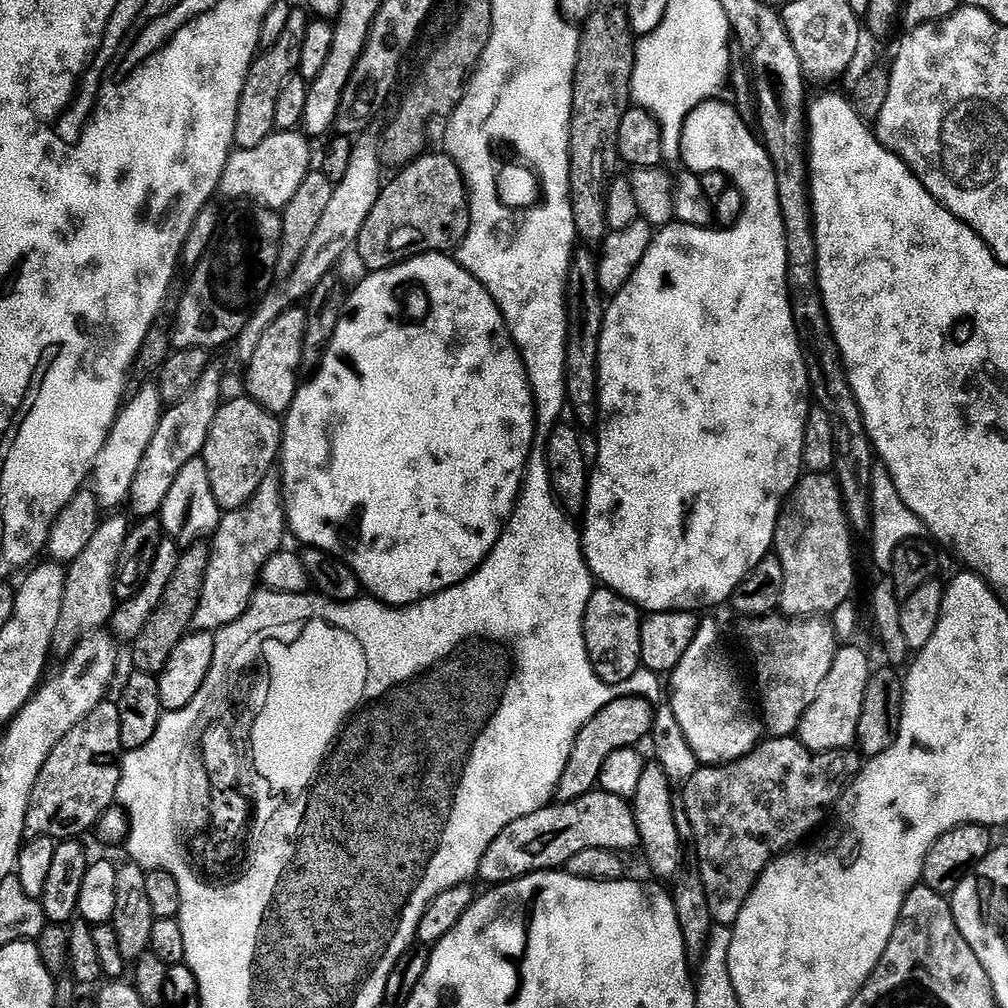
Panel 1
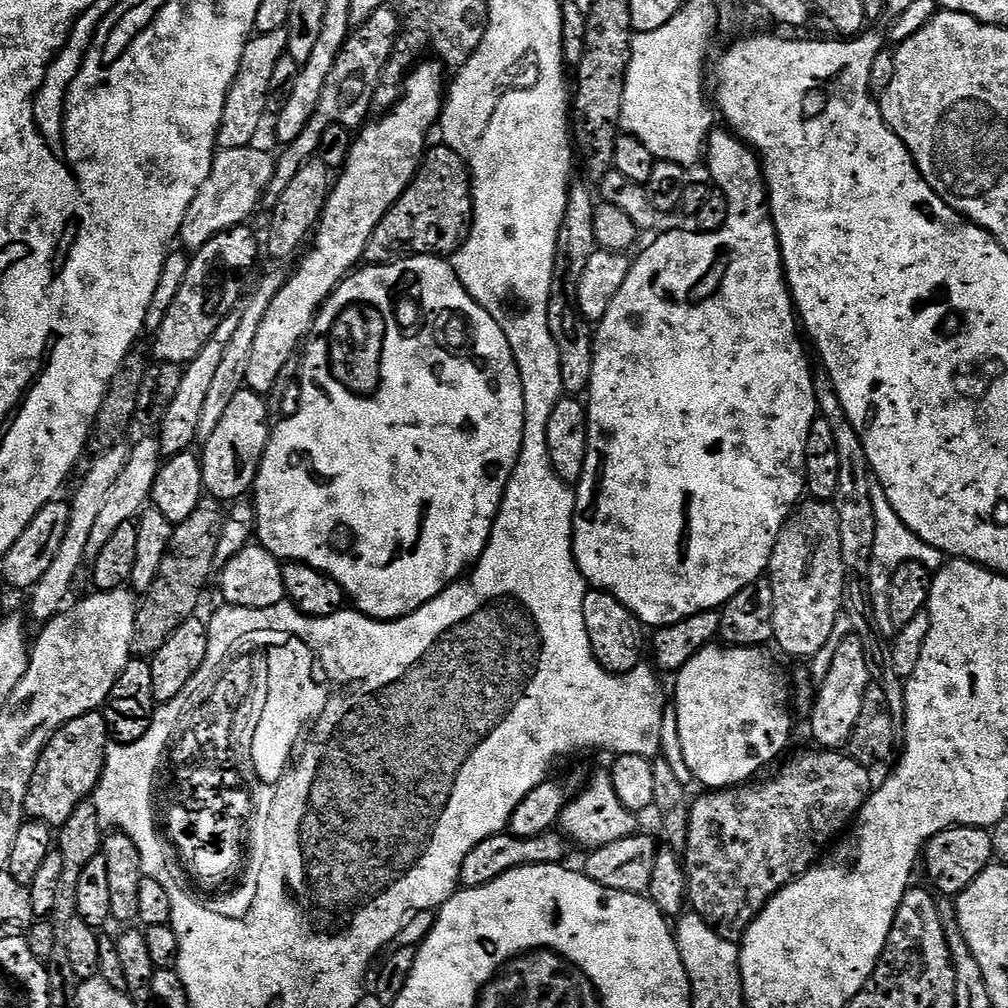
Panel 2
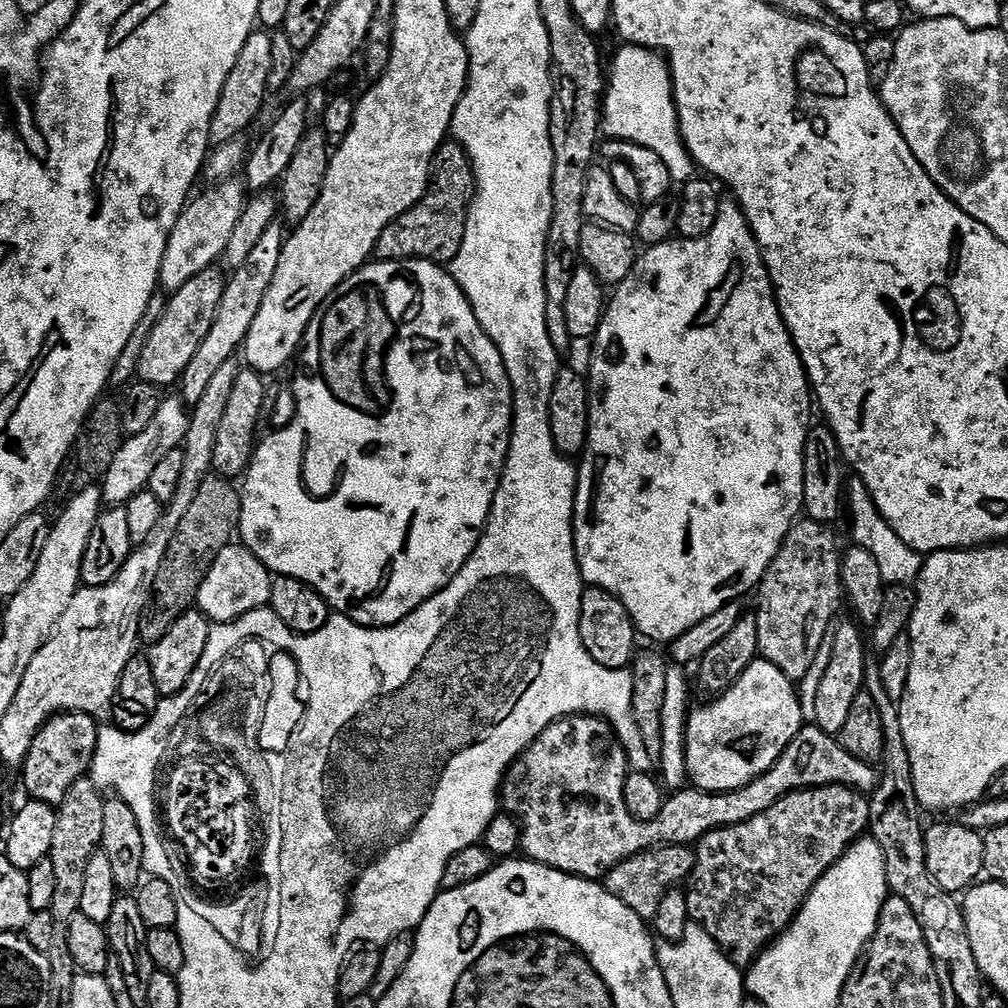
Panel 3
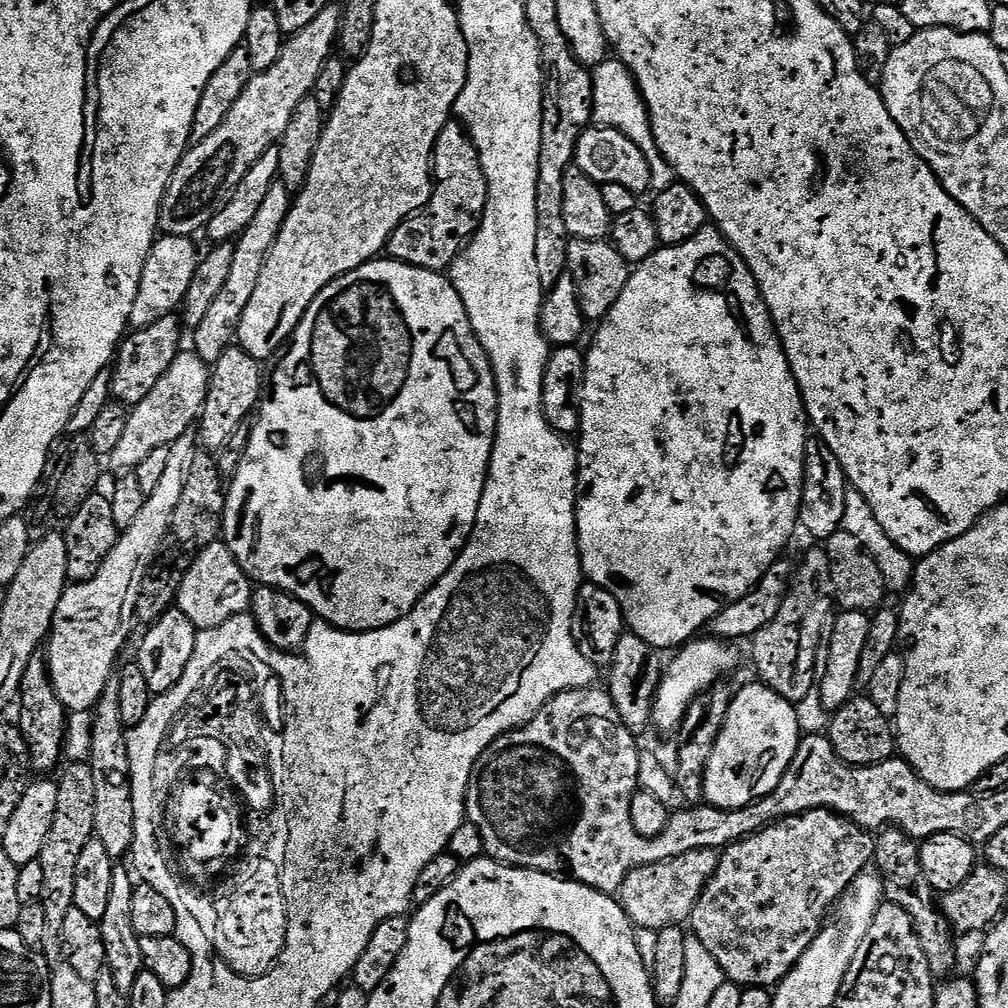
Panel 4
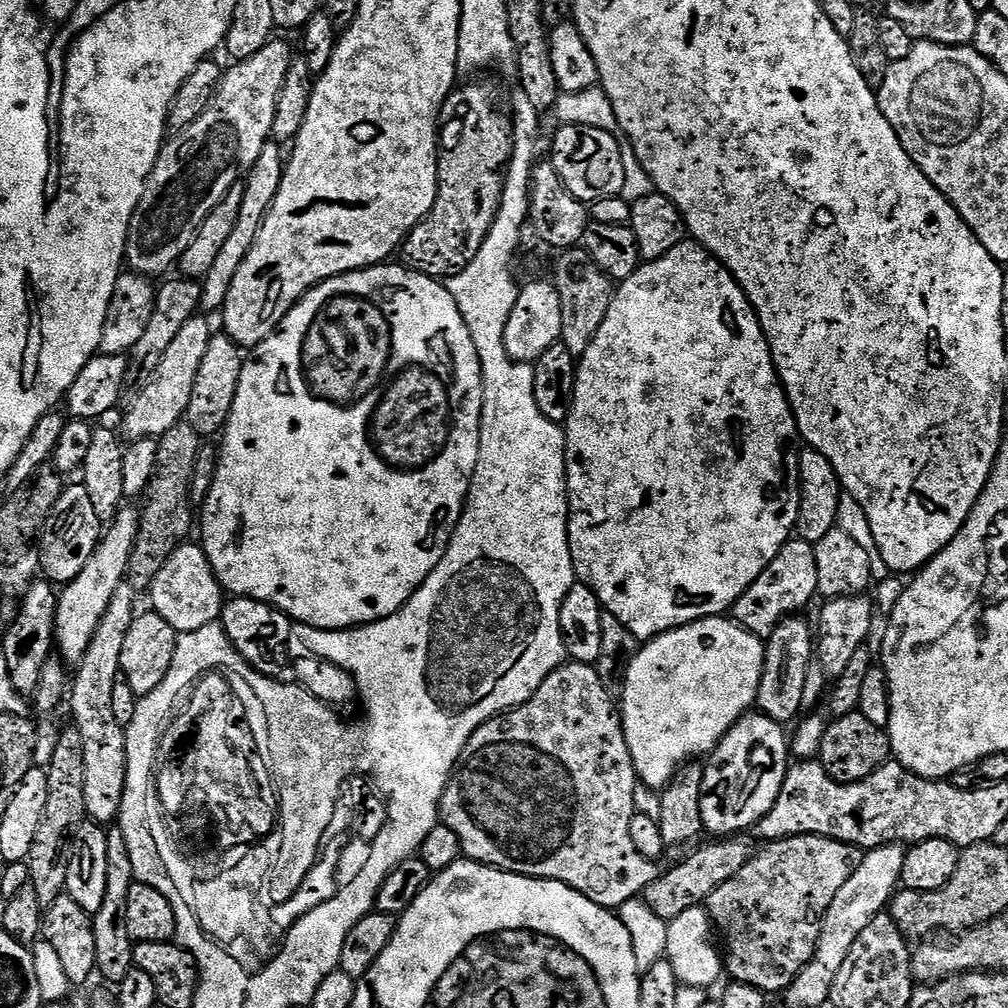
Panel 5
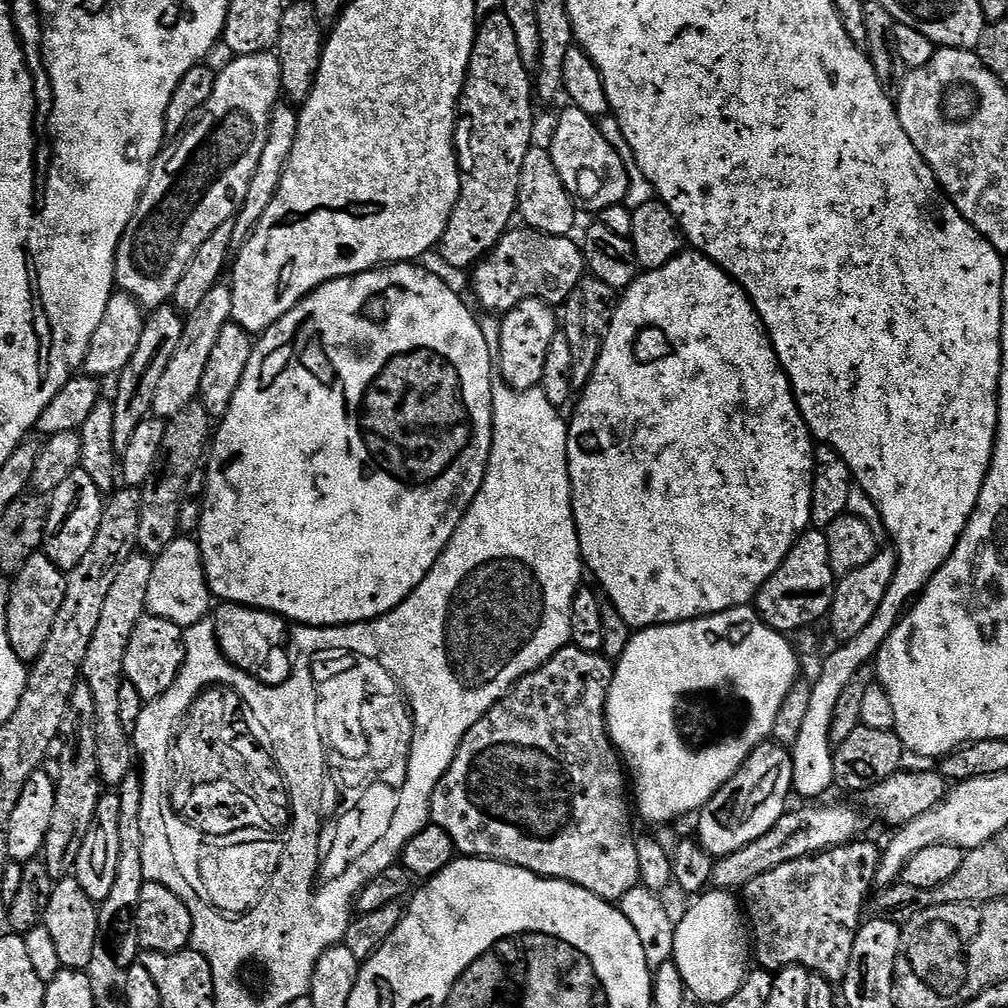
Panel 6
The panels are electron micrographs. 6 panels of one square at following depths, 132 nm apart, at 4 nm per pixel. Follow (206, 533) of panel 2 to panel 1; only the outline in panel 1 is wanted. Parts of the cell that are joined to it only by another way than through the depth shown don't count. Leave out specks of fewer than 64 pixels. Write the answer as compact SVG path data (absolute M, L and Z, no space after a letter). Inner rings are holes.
M197 542L187 545L180 552L174 572L170 574L170 580L166 582L161 601L150 614L146 624L142 626L142 632L138 634L138 638L131 641L133 664L131 667L135 671L159 674L170 658L174 646L178 646L178 642L182 642L182 638L188 635L192 628L194 610L198 610L198 602L202 594L204 572L208 569L209 551L207 543Z

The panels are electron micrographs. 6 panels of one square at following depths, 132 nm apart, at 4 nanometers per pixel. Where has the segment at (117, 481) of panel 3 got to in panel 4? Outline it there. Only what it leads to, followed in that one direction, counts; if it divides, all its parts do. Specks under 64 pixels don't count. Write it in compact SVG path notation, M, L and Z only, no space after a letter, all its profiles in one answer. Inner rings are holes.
M181 351L174 358L170 370L162 374L158 386L154 386L154 390L150 390L150 394L146 394L146 398L142 398L142 402L138 402L127 413L122 438L110 455L113 466L124 468L120 470L134 470L139 464L146 462L146 458L150 458L154 450L168 448L178 438L189 435L204 410L211 381L212 373L208 363L196 355L195 351Z

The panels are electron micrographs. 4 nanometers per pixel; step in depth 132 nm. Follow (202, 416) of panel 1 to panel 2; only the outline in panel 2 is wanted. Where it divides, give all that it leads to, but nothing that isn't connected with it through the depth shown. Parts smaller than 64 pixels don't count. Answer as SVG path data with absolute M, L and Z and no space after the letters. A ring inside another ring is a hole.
M240 310L232 312L229 316L224 316L218 326L218 330L214 330L210 342L206 342L206 346L202 346L198 358L194 358L189 364L183 365L178 394L170 402L165 417L162 418L158 425L161 457L177 456L189 451L193 447L192 443L197 443L196 431L198 430L198 421L202 414L202 405L206 403L206 393L210 391L210 385L214 377L216 377L222 353L226 351L226 345L229 344L231 336L234 335L234 329L238 327L238 322L241 319L242 311Z

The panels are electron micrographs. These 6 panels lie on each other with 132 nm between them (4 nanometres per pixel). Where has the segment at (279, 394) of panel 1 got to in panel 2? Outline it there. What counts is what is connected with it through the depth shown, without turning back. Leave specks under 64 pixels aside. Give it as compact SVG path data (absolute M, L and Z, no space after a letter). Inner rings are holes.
M417 63L416 67L408 74L404 94L400 101L394 107L387 109L386 114L381 115L384 116L381 120L374 121L375 119L373 119L371 122L365 123L353 139L348 160L344 167L339 169L338 175L331 185L331 192L320 215L320 221L314 229L316 241L313 242L312 249L305 254L304 261L297 266L296 273L285 279L282 290L278 290L278 294L274 294L274 302L270 302L270 310L266 310L266 318L262 318L262 326L258 326L258 334L254 338L254 350L250 353L250 367L246 369L247 387L251 388L253 392L267 394L271 390L282 366L289 361L291 356L297 355L298 349L305 343L308 333L312 330L312 323L316 320L316 314L320 311L324 301L331 296L340 281L364 260L364 251L378 222L382 222L382 218L390 210L390 206L394 206L394 202L398 202L398 198L415 178L426 151L424 135L431 128L433 131L437 127L440 114L444 111L446 99L445 69L439 63L431 63Z

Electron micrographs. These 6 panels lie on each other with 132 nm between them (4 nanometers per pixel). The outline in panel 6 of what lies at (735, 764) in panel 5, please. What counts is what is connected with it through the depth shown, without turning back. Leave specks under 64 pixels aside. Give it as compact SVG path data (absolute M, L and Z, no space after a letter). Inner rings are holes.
M759 744L746 762L722 785L698 813L698 843L713 858L729 856L750 842L762 838L782 818L789 807L792 786L792 754L783 744Z

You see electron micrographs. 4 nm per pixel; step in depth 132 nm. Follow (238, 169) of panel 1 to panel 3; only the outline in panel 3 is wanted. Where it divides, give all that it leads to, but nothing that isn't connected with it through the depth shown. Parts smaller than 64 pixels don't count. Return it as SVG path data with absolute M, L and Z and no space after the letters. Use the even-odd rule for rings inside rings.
M229 178L208 187L212 188L206 189L201 196L193 195L189 199L180 212L178 222L174 222L160 267L159 287L165 293L176 292L186 286L194 274L202 274L202 270L213 267L223 257L234 226L238 226L238 218L246 203L245 185L239 179Z

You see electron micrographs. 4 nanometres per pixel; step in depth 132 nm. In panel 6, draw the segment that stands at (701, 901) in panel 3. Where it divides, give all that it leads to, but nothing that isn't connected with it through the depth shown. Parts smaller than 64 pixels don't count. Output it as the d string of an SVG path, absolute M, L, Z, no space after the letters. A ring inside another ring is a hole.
M853 842L837 848L828 848L782 866L758 874L742 890L742 911L750 929L750 944L754 949L754 960L761 969L779 970L795 964L807 968L809 973L828 977L833 982L844 979L844 971L850 962L850 950L854 946L856 932L860 929L860 895L878 863L878 848L872 844Z

